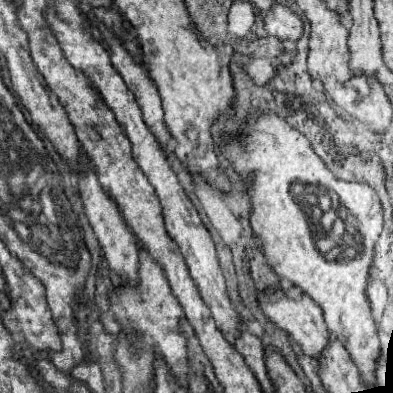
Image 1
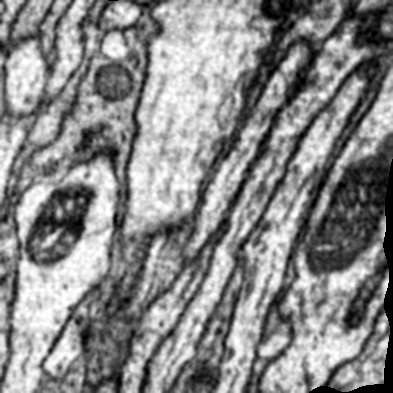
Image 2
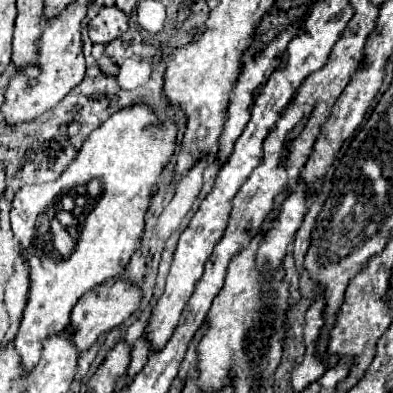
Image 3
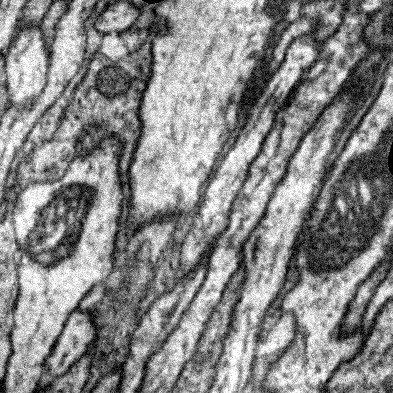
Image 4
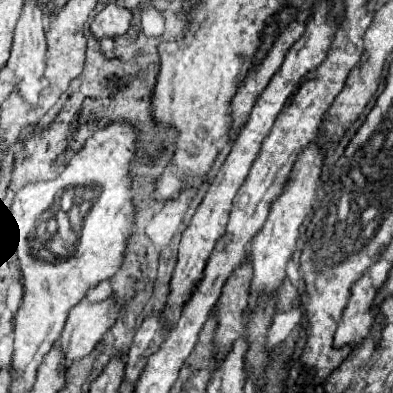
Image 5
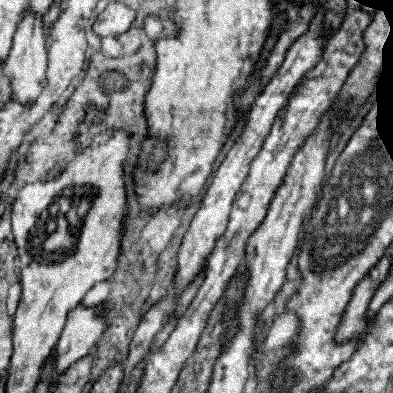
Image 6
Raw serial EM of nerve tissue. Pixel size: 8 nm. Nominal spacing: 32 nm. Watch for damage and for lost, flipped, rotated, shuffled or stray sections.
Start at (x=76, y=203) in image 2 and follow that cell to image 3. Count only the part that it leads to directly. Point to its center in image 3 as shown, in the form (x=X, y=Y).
(x=75, y=233)

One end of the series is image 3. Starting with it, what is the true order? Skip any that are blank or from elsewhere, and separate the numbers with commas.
3, 1, 5, 6, 4, 2

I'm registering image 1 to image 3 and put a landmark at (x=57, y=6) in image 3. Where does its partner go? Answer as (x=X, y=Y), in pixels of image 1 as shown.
(x=335, y=6)

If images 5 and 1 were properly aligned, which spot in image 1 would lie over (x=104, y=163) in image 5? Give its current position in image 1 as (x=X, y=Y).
(x=288, y=163)

